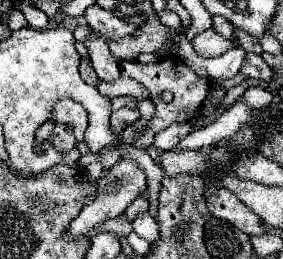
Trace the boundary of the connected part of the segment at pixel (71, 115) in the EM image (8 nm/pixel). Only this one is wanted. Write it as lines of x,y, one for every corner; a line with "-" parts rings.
60,100
60,102
56,102
52,120
72,126
72,132
76,134
78,142
84,140
84,130
88,126
88,112
84,110
82,104
78,104
74,100

